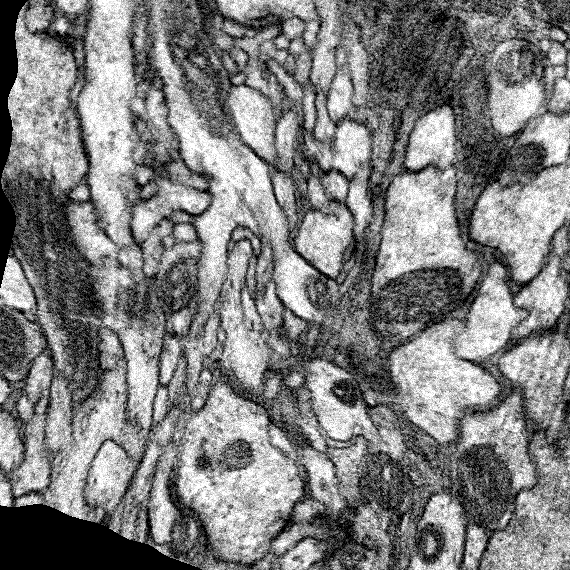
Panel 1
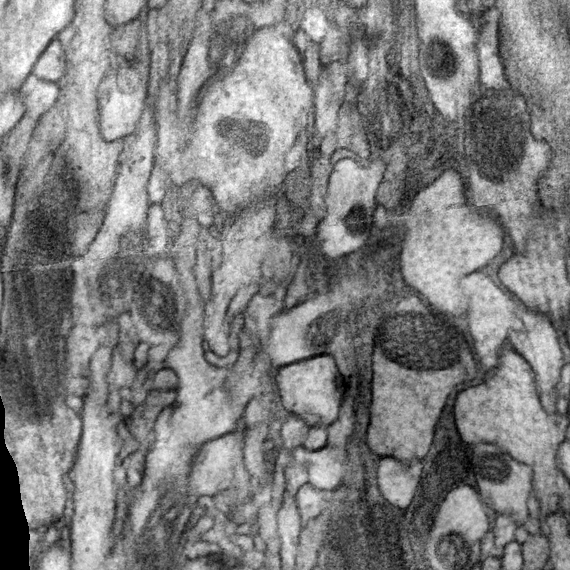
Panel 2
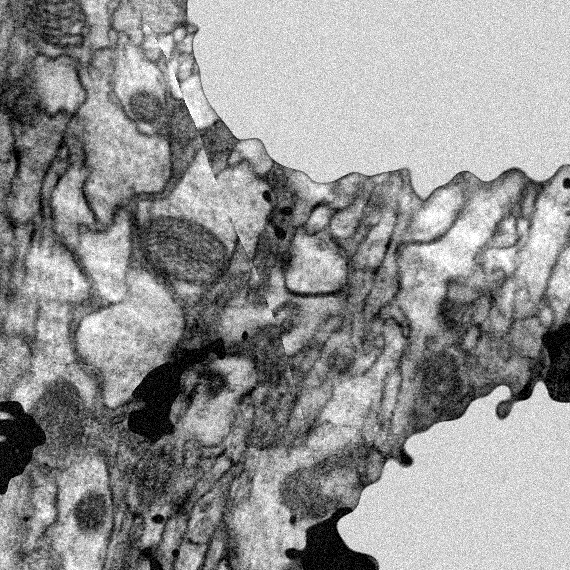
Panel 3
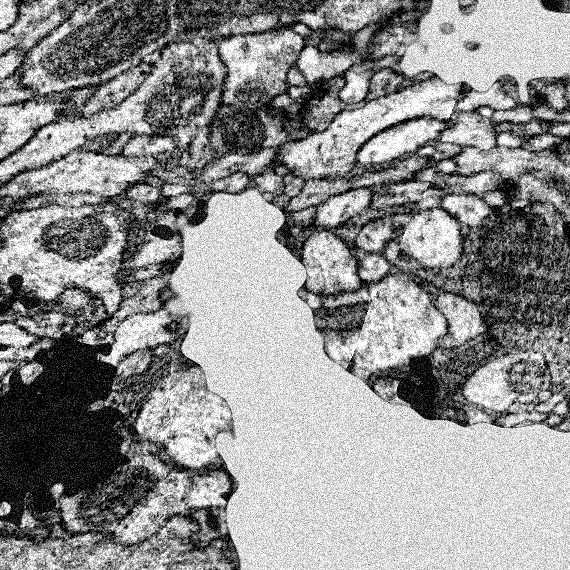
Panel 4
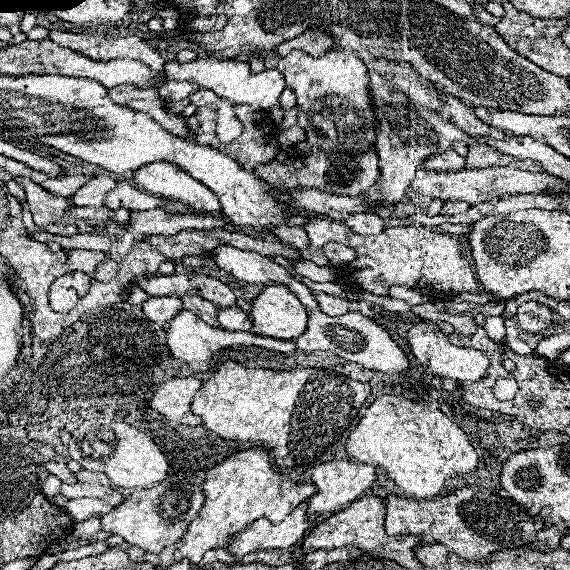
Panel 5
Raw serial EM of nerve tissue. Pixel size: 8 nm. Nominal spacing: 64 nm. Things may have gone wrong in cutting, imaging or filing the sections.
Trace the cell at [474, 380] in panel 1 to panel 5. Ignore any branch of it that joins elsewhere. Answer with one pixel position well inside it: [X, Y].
[415, 444]

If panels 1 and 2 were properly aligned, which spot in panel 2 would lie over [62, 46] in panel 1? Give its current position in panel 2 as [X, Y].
[53, 517]

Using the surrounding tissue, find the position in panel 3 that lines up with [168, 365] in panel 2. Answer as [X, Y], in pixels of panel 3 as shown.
[447, 323]

